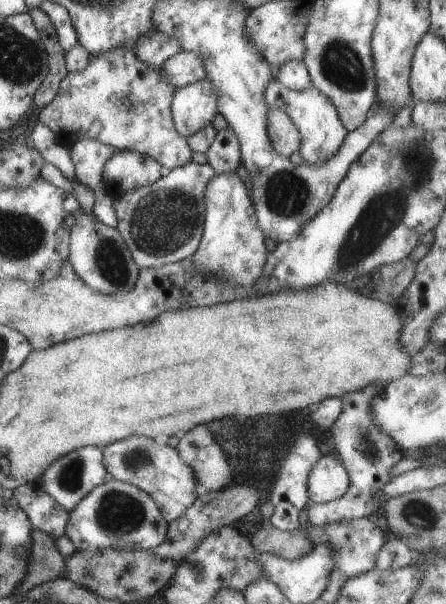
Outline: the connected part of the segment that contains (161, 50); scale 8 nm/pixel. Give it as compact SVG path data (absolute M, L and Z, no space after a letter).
M151 30L146 36L138 39L135 47L139 61L159 68L175 54L182 51L181 40L177 36L167 35L165 32Z

